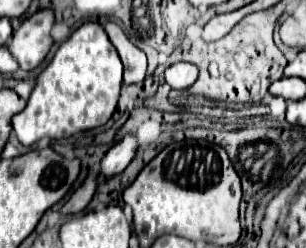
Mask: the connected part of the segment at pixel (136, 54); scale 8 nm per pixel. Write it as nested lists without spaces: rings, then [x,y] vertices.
[[[108,22],[106,26],[106,34],[110,38],[110,42],[114,44],[114,48],[120,54],[120,60],[124,64],[124,84],[134,84],[134,82],[142,82],[146,76],[146,54],[136,48],[122,32],[122,28],[114,22]]]

